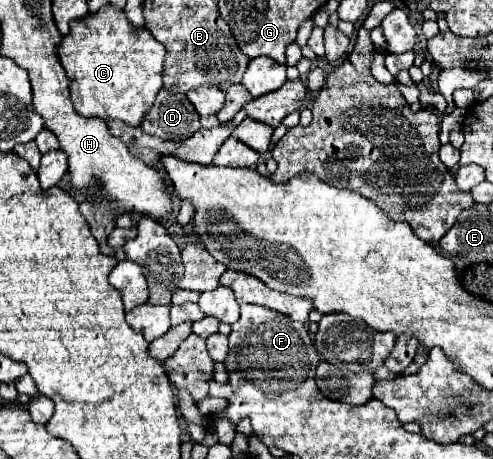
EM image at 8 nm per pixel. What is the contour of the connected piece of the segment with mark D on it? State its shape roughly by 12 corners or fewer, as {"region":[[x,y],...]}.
{"region":[[161,88],[141,128],[179,142],[201,124],[185,94]]}

